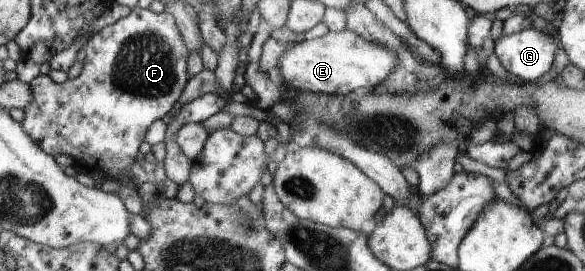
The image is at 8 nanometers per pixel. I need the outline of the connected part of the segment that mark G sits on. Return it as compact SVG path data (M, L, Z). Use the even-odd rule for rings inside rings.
M524 29L513 35L498 35L495 53L502 67L516 78L535 82L548 72L558 49L547 30Z

